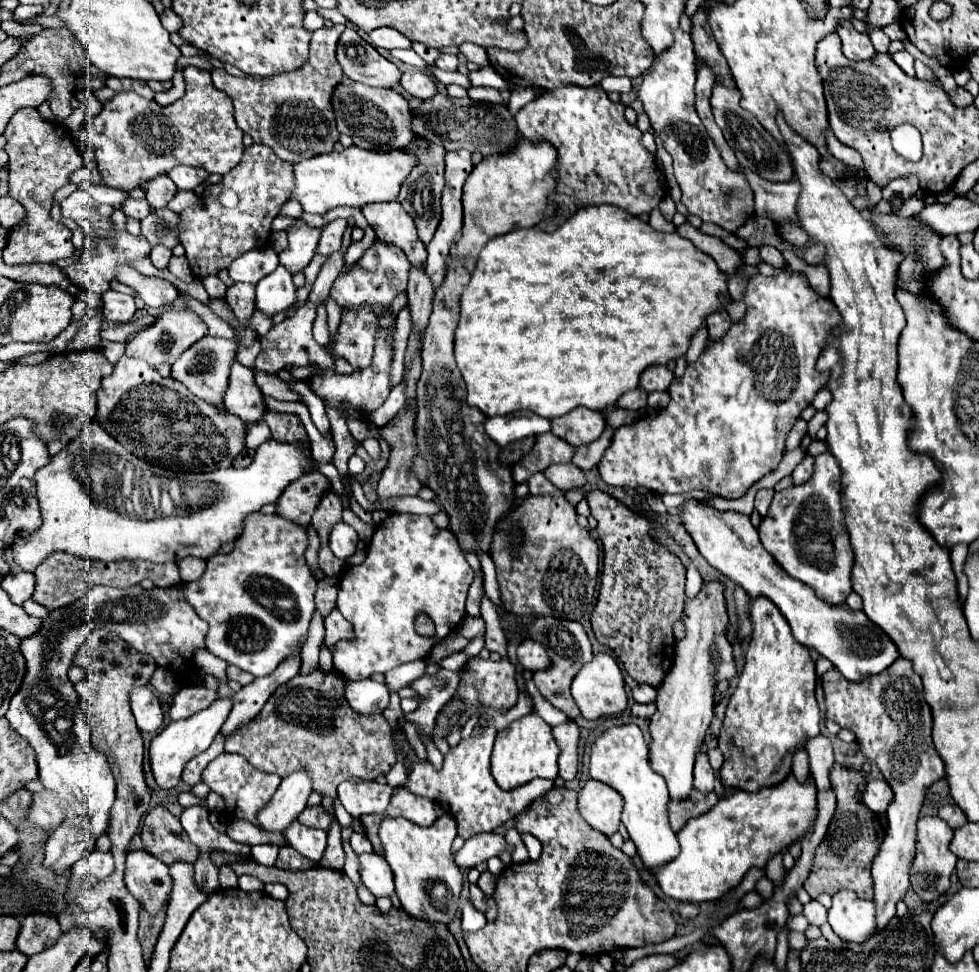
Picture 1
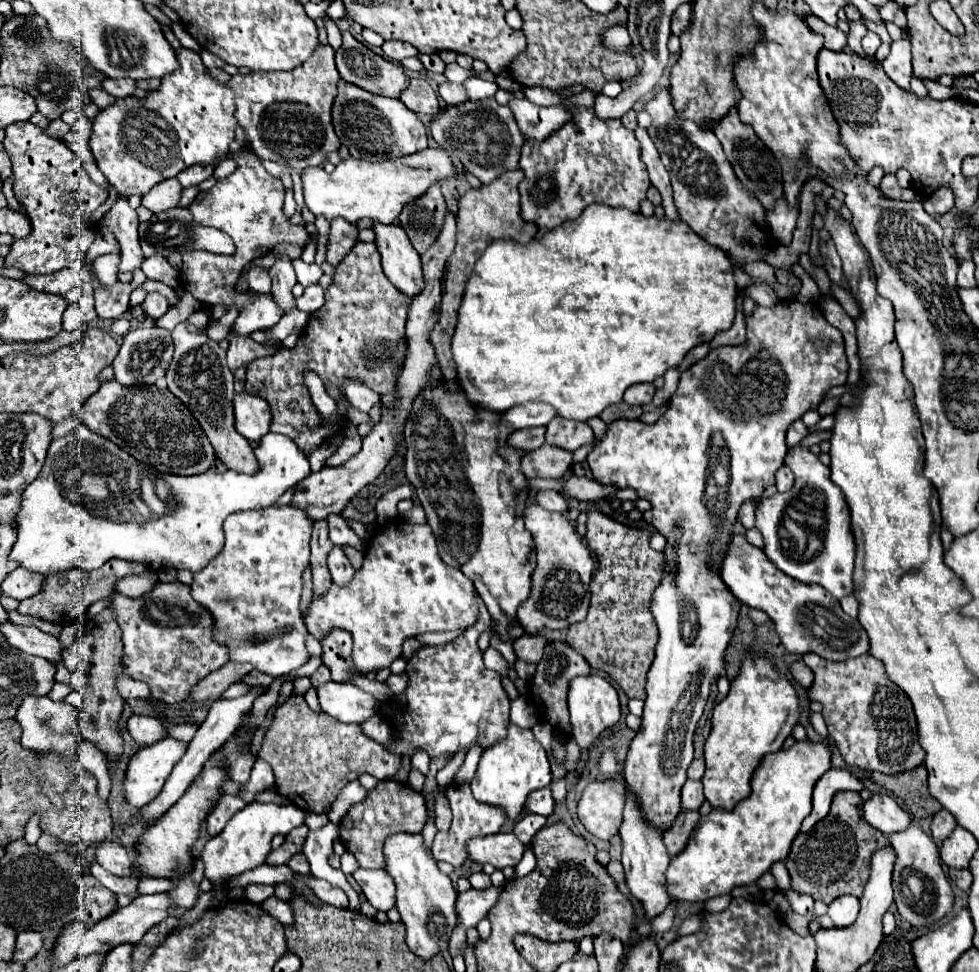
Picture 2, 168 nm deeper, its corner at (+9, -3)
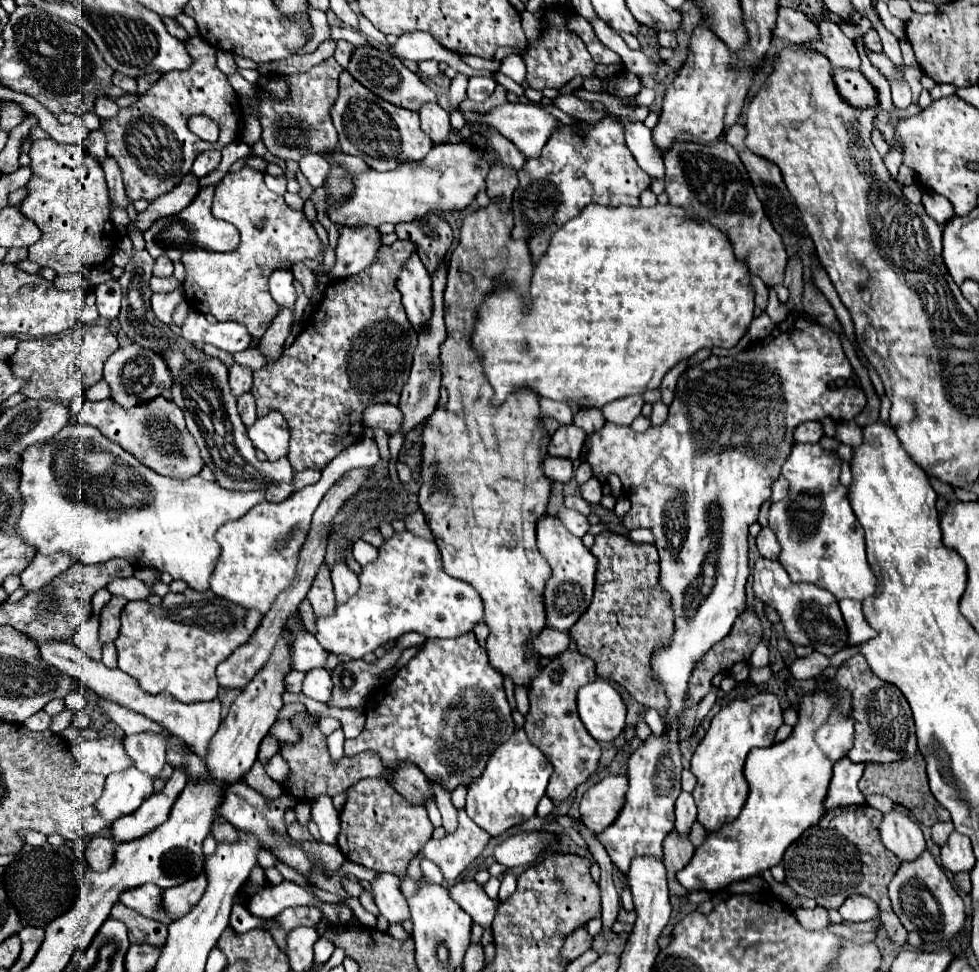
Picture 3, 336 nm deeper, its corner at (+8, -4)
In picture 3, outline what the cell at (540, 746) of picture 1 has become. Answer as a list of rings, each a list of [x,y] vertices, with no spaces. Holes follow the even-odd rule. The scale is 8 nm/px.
[[[515,731],[489,759],[483,777],[467,791],[467,815],[485,829],[491,837],[503,835],[513,825],[519,825],[535,815],[539,799],[545,795],[553,767],[543,753],[527,739],[525,731]]]

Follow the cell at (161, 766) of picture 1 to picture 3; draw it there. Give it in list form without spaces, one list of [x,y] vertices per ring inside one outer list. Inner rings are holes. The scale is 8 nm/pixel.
[[[135,767],[109,775],[105,781],[103,795],[97,799],[95,809],[103,815],[105,823],[109,825],[117,817],[129,815],[139,809],[139,805],[151,797],[153,793],[153,779]]]

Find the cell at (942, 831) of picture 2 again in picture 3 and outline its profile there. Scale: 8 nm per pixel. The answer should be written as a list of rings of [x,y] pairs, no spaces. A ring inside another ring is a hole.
[[[935,823],[935,825],[931,827],[933,841],[935,841],[939,847],[943,847],[943,845],[947,843],[947,837],[951,835],[951,831],[953,831],[953,823]]]

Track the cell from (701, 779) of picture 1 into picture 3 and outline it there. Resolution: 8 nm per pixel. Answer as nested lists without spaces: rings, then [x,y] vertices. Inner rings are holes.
[[[681,793],[677,797],[675,803],[675,831],[681,835],[689,835],[691,825],[697,819],[697,807],[693,803],[693,795],[691,793]]]

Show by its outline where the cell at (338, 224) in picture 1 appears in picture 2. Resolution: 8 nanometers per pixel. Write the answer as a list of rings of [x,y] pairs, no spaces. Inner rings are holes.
[[[334,218],[330,222],[330,236],[328,236],[328,252],[326,252],[326,262],[332,266],[338,266],[342,256],[350,252],[350,248],[356,242],[356,226],[346,222],[344,218]]]

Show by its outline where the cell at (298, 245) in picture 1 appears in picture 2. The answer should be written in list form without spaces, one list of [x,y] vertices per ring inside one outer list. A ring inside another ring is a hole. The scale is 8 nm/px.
[[[278,260],[270,268],[270,276],[272,276],[272,294],[278,300],[278,304],[282,306],[282,310],[288,312],[290,308],[294,308],[294,296],[290,290],[296,284],[296,274],[294,274],[292,262],[290,260]]]

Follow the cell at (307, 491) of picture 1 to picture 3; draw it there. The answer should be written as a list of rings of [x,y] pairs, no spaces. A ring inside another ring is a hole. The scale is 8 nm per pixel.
[[[441,265],[435,275],[431,275],[433,279],[433,317],[429,321],[427,327],[423,327],[423,331],[419,333],[419,345],[415,349],[413,355],[413,367],[411,367],[411,375],[409,375],[409,383],[405,385],[403,393],[401,393],[401,401],[399,401],[399,409],[403,409],[405,421],[401,427],[401,433],[405,435],[407,431],[411,431],[417,423],[421,423],[425,417],[429,417],[439,401],[439,383],[441,383],[441,359],[439,359],[439,347],[445,341],[445,323],[443,323],[443,289],[445,289],[445,275],[447,269],[445,265]]]

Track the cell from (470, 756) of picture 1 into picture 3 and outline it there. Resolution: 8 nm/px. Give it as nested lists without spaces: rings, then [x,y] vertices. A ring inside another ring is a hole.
[[[459,811],[459,827],[455,833],[443,839],[429,839],[421,849],[423,859],[433,861],[443,877],[455,879],[471,861],[479,857],[483,847],[489,843],[489,833],[479,829],[475,821],[469,819],[465,811]]]

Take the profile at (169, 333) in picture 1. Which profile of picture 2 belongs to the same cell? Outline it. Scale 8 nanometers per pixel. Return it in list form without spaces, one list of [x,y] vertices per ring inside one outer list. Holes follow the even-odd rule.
[[[142,326],[124,336],[124,342],[120,346],[118,356],[112,362],[116,380],[124,386],[144,386],[144,384],[154,384],[160,376],[166,374],[168,364],[172,360],[174,352],[174,340],[172,332],[158,328],[158,326]]]

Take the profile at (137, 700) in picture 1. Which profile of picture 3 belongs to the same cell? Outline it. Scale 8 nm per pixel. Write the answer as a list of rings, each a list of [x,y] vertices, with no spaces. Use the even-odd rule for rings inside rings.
[[[139,733],[125,737],[125,749],[127,755],[135,761],[135,767],[139,771],[151,775],[157,779],[165,765],[165,737],[163,735],[151,735],[151,733]]]

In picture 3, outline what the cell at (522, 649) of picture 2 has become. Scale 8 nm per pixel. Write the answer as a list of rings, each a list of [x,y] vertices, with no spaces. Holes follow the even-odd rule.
[[[545,627],[533,643],[535,643],[535,651],[541,657],[555,657],[569,647],[569,641],[571,641],[569,631],[555,631],[553,627]]]

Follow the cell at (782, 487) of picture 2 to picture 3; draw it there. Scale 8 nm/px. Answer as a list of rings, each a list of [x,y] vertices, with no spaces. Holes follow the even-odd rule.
[[[779,477],[779,479],[773,483],[773,495],[771,495],[771,503],[781,501],[781,499],[787,495],[787,489],[789,489],[787,479],[785,479],[785,477]]]

